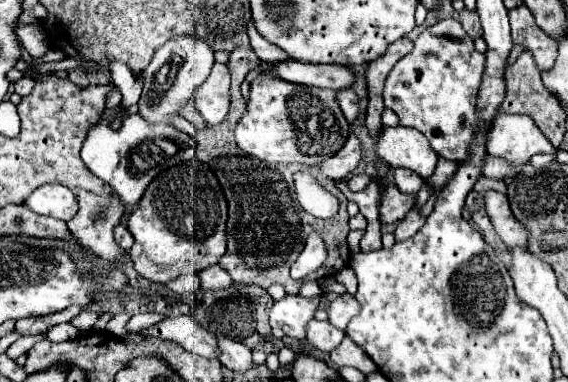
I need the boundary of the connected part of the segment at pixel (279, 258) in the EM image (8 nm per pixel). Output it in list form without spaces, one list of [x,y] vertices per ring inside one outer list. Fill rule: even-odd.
[[[237,47],[231,53],[229,63],[227,63],[229,73],[231,73],[231,113],[227,115],[227,121],[219,123],[215,127],[207,127],[203,131],[197,131],[197,135],[195,135],[195,141],[197,141],[195,159],[209,165],[209,169],[215,173],[215,177],[221,183],[227,205],[229,205],[227,251],[221,257],[219,265],[229,271],[233,281],[257,283],[263,289],[267,289],[273,283],[281,283],[281,285],[285,285],[287,293],[297,293],[301,287],[301,281],[295,281],[289,277],[289,267],[299,257],[299,253],[305,245],[305,239],[311,233],[321,235],[321,239],[325,241],[327,259],[325,259],[325,265],[319,267],[307,279],[319,279],[319,277],[335,275],[343,267],[349,265],[351,257],[349,257],[349,249],[347,249],[347,241],[345,241],[347,233],[349,233],[347,197],[343,195],[343,191],[337,187],[335,181],[327,179],[325,175],[317,177],[315,175],[319,171],[317,167],[307,167],[307,165],[297,165],[297,163],[269,165],[269,163],[259,161],[251,155],[245,155],[243,151],[237,149],[233,129],[235,129],[237,121],[241,119],[241,115],[245,113],[245,105],[247,105],[247,101],[241,97],[239,85],[245,81],[247,73],[253,67],[257,67],[259,63],[261,61],[257,59],[257,55],[253,53],[251,47]],[[297,171],[313,173],[313,177],[319,181],[319,185],[323,185],[331,195],[335,195],[339,199],[339,211],[331,219],[317,219],[317,217],[309,215],[307,211],[303,211],[303,207],[297,201],[295,183],[293,183],[293,175]]]

